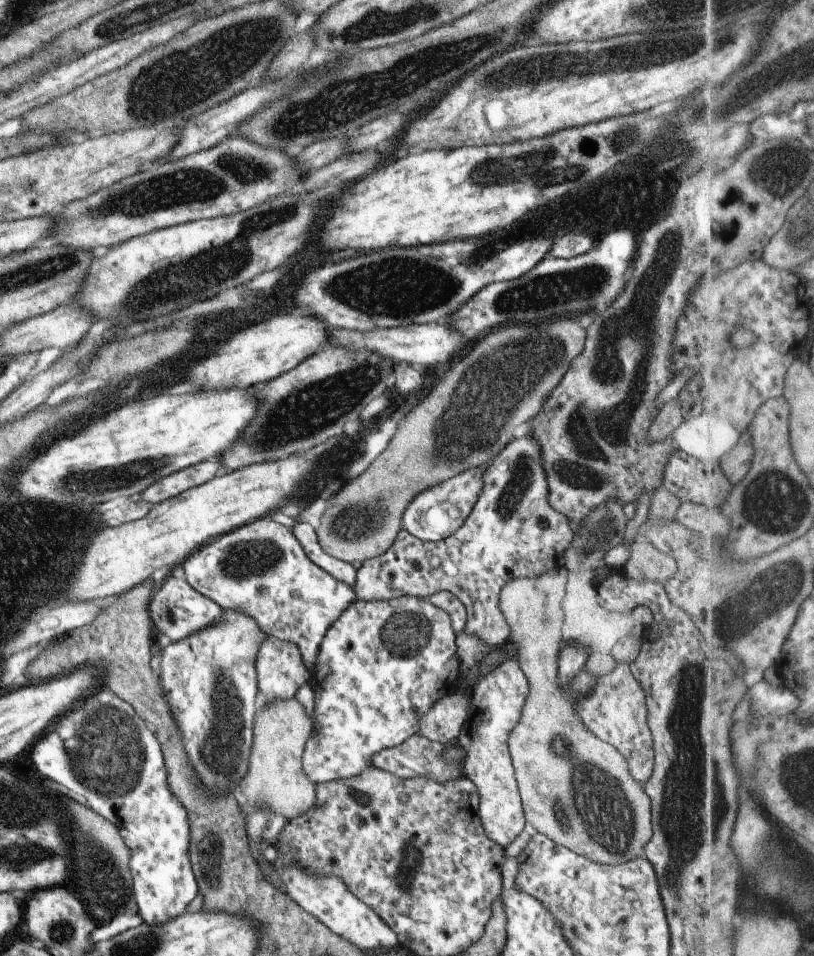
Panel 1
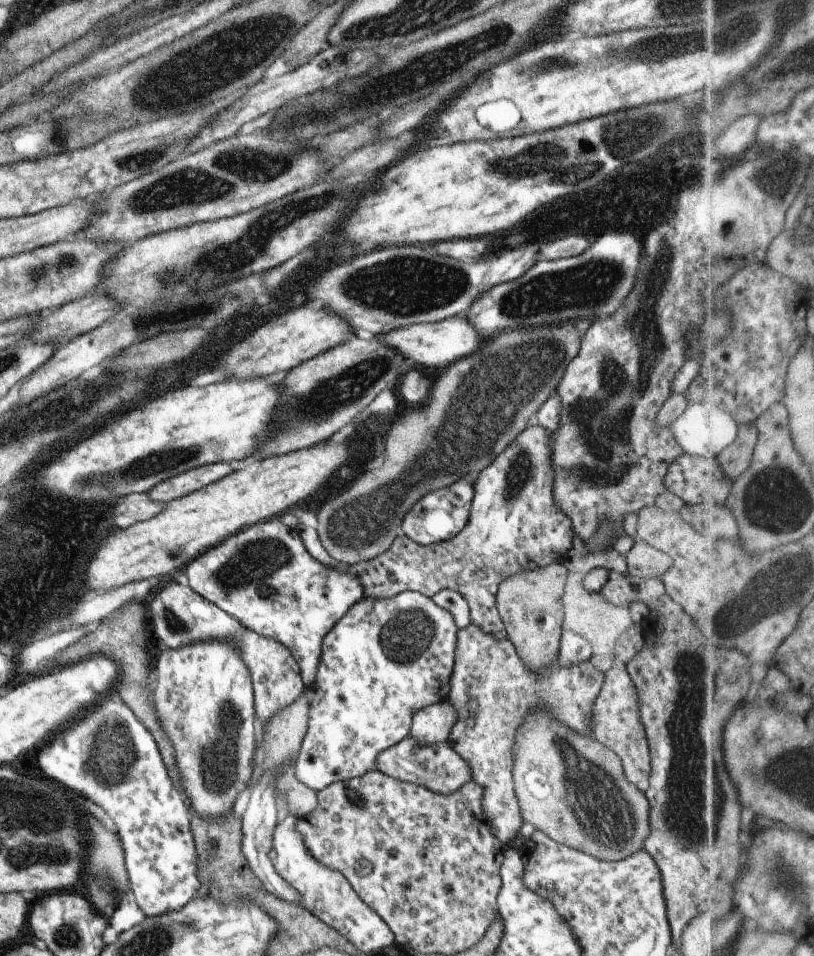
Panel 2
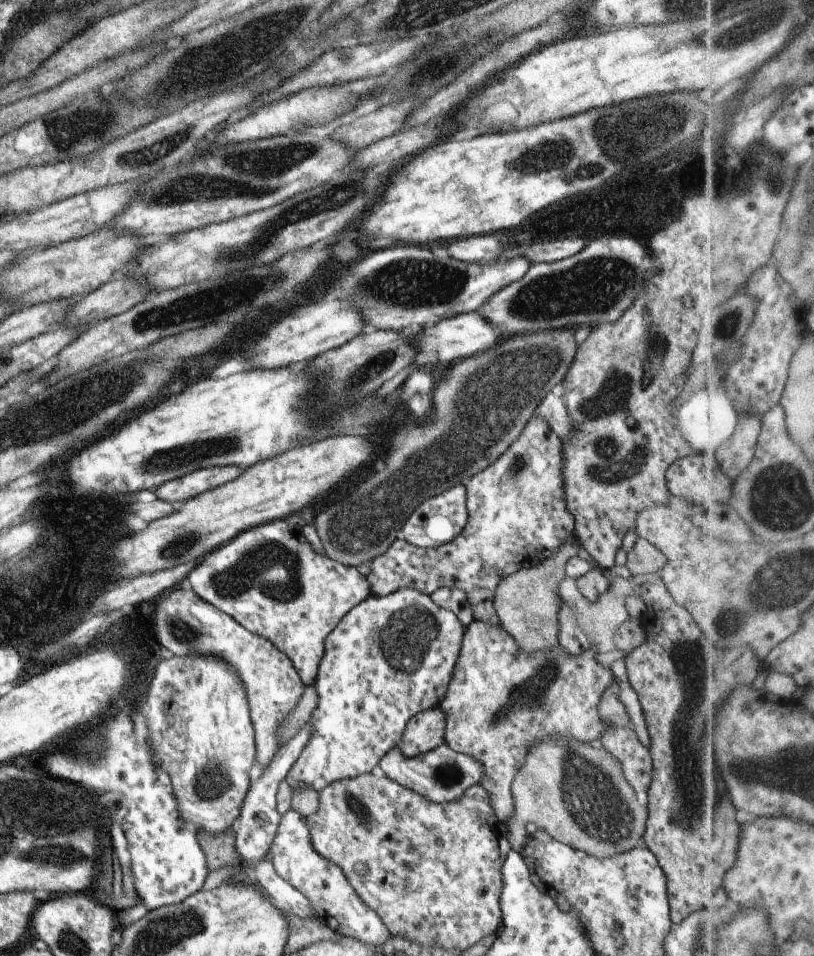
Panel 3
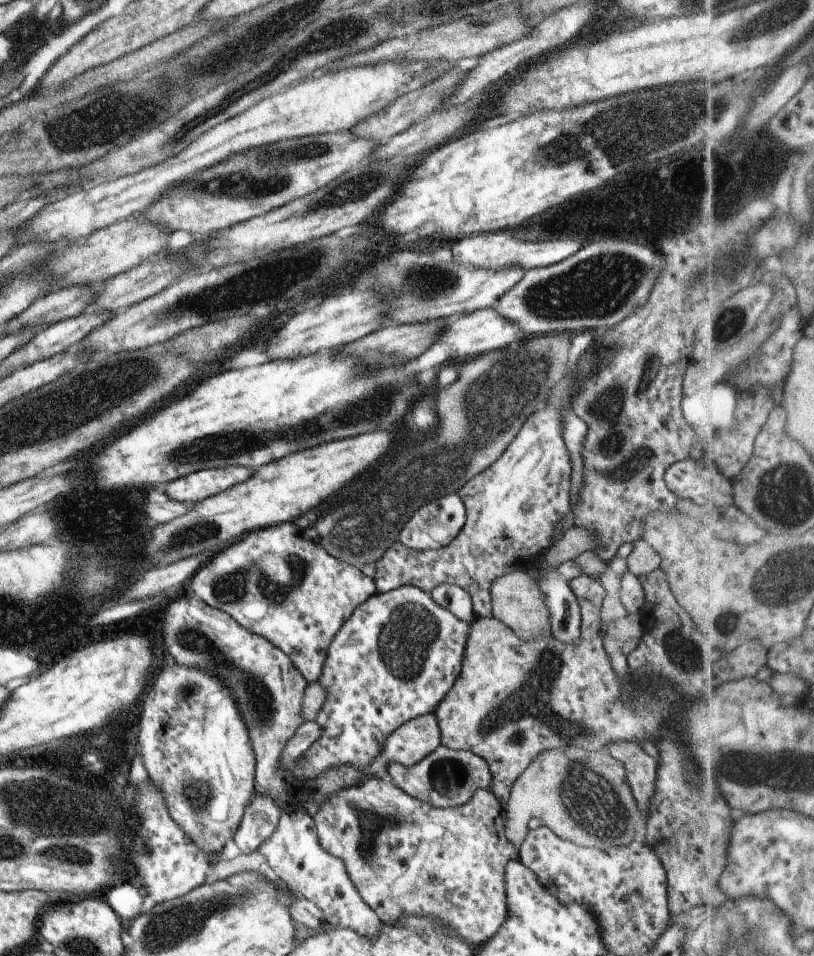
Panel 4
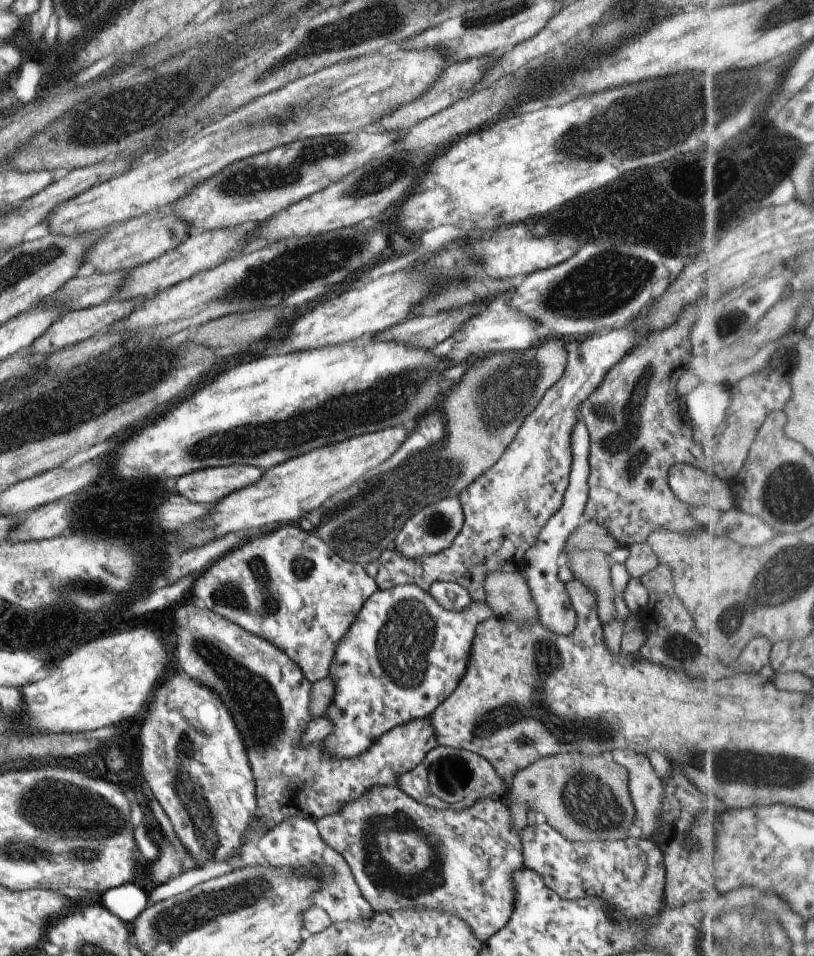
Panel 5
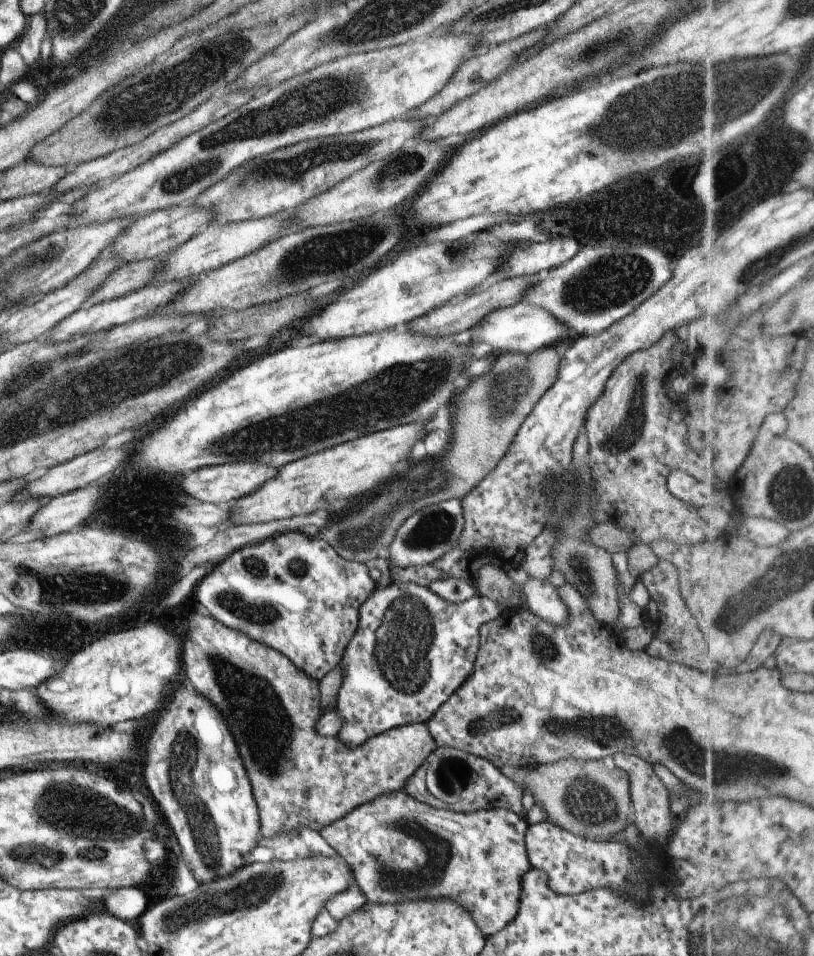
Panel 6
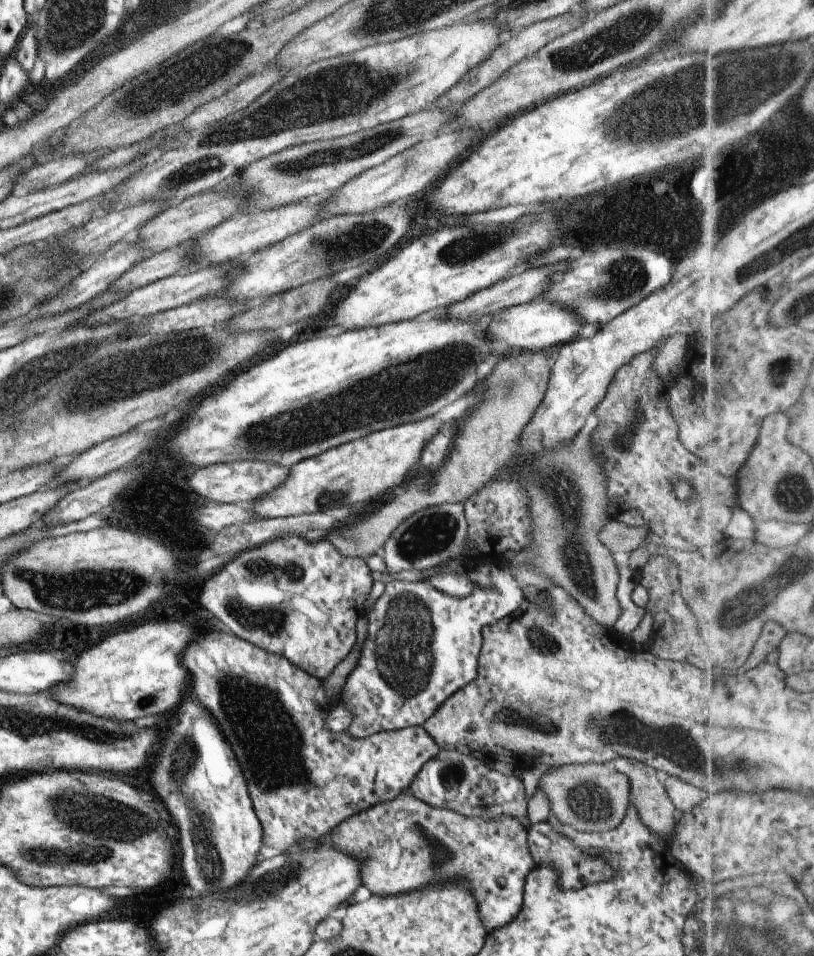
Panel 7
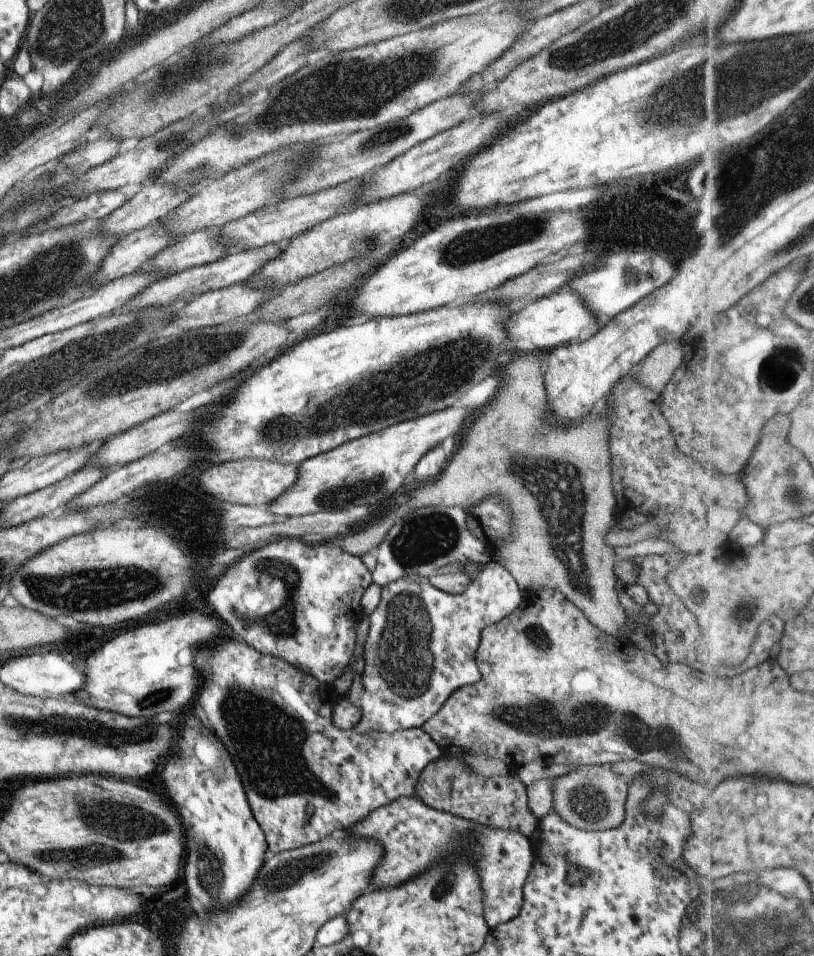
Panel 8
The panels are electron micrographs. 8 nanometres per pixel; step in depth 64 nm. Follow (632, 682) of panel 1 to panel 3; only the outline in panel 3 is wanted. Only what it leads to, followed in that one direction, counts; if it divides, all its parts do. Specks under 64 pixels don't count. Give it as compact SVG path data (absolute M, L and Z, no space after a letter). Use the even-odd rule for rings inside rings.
M611 674L611 678L613 678L611 686L603 692L601 700L599 700L599 704L597 704L597 714L599 714L601 722L609 726L609 728L599 736L598 744L621 763L622 773L627 784L633 788L633 792L635 792L637 798L639 798L640 801L644 801L652 776L651 755L647 748L645 748L637 739L635 732L632 729L633 726L629 722L628 714L626 713L623 704L618 700L619 682L613 674Z

